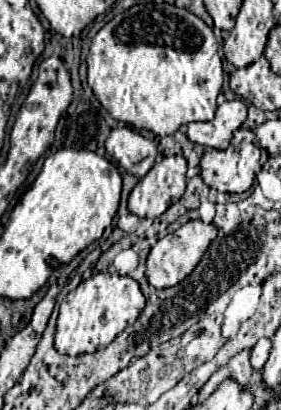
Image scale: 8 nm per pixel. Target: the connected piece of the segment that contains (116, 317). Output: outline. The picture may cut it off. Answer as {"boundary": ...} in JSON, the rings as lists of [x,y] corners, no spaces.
{"boundary":[[[112,273],[92,275],[90,279],[82,281],[76,289],[72,289],[60,303],[54,347],[62,355],[82,355],[104,349],[116,339],[118,333],[122,333],[140,317],[144,305],[146,297],[140,291],[138,281],[134,281],[132,277]]]}

